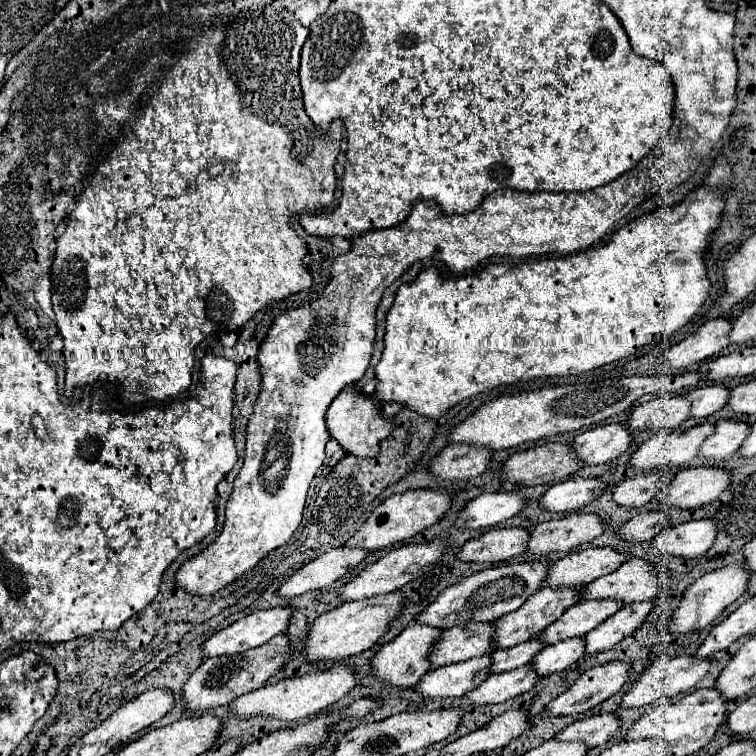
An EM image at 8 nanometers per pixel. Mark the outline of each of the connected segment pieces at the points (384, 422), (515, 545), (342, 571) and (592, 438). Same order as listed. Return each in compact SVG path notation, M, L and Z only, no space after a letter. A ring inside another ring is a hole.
M356 387L346 389L344 393L340 393L340 397L336 397L336 401L332 401L332 405L328 407L328 413L326 413L326 423L328 423L330 435L348 453L352 453L356 457L376 457L380 451L378 443L382 439L386 439L394 429L394 423L384 417L380 405L372 397L366 397L362 391L358 391Z
M510 527L510 529L490 529L476 539L466 541L456 559L468 563L500 563L522 551L526 551L528 531Z
M338 547L330 549L324 555L316 557L296 573L292 573L276 591L278 597L296 597L310 589L322 589L344 577L350 569L354 569L362 559L366 557L366 551L362 549L348 549Z
M612 423L582 431L570 445L584 465L602 465L622 455L630 441L630 431L622 423Z

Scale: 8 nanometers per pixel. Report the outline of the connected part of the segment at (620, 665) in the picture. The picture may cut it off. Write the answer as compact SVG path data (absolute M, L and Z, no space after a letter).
M612 661L600 667L592 667L586 673L582 673L574 685L552 699L544 713L546 715L578 715L584 713L610 695L618 693L628 679L628 669L630 665L624 661Z

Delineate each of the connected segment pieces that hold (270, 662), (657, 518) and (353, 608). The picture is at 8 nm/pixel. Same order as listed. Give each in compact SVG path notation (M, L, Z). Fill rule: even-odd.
M276 635L268 643L230 657L206 659L182 685L182 707L184 711L208 711L222 705L228 705L232 699L250 693L266 685L266 679L272 677L288 659L288 637Z
M662 509L652 513L638 513L618 529L618 535L628 543L644 543L652 541L656 533L668 527L670 527L670 515Z
M386 593L378 597L370 597L364 601L352 601L352 603L340 603L338 607L322 613L316 617L316 621L308 627L308 635L302 643L302 655L308 663L316 665L320 661L344 661L356 653L362 653L370 645L374 645L386 631L388 623L396 613L400 611L400 593Z

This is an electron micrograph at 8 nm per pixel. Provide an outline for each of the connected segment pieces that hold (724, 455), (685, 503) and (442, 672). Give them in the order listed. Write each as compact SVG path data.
M734 419L718 421L714 425L714 433L706 437L704 445L698 449L698 457L712 459L712 461L728 459L732 453L736 453L736 449L744 441L744 437L748 435L748 429L750 425L742 421L734 421Z
M694 467L682 469L674 475L670 487L664 487L656 497L676 509L694 511L702 505L714 501L724 487L728 487L730 475L722 469L710 467Z
M474 657L462 663L446 665L428 671L422 681L412 687L424 699L444 699L444 697L462 697L466 691L478 687L488 679L490 657Z

